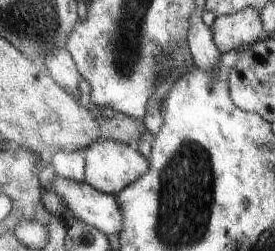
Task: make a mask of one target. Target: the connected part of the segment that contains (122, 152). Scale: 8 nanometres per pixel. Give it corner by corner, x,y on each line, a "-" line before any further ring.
99,140
97,144
91,144
85,150
85,160
85,182
111,196
123,192
149,170
149,160
141,156
135,146
115,140

